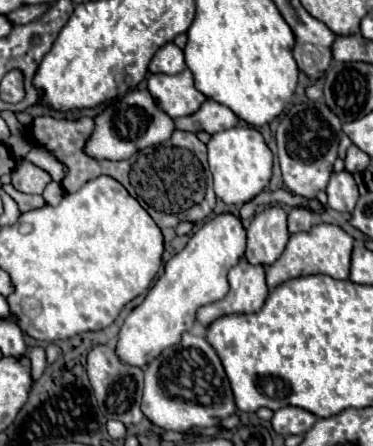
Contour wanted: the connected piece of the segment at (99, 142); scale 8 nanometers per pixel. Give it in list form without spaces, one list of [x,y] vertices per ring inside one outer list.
[[[130,90],[116,104],[110,102],[98,116],[94,116],[96,130],[92,130],[92,138],[88,138],[84,152],[96,160],[126,160],[136,150],[162,144],[174,132],[174,120],[162,112],[148,90]]]

